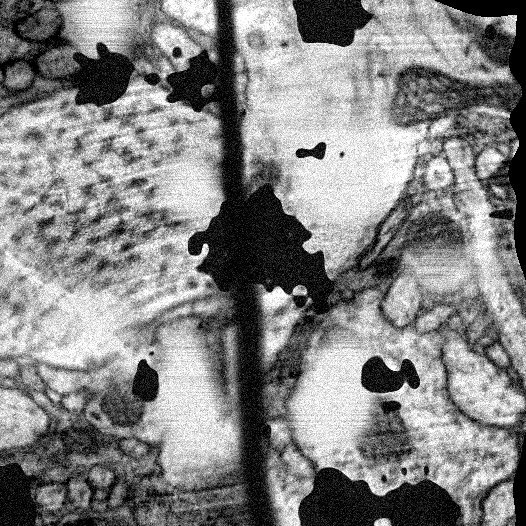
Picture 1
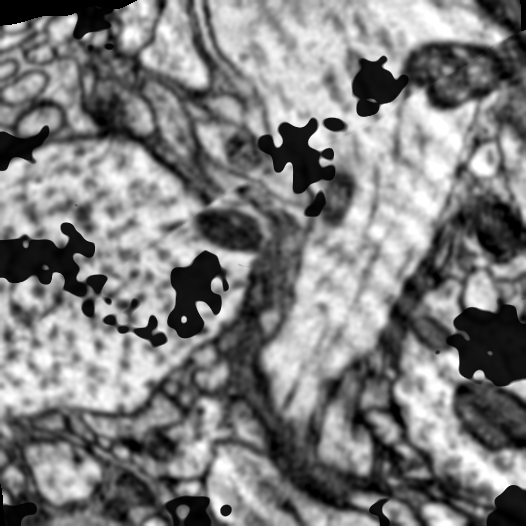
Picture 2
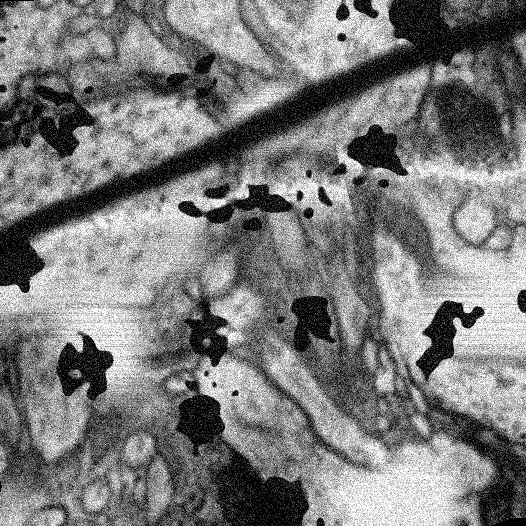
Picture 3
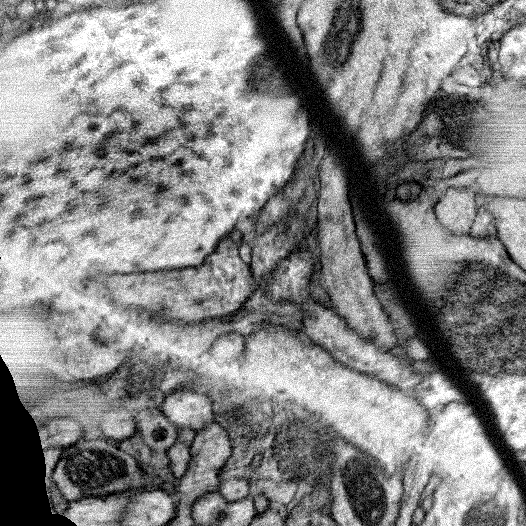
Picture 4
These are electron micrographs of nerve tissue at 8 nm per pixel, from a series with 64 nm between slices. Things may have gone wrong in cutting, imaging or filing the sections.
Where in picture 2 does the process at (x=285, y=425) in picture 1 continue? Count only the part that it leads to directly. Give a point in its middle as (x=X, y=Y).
(x=389, y=431)

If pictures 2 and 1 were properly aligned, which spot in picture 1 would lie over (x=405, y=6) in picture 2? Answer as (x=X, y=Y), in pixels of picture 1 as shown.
(x=401, y=19)

